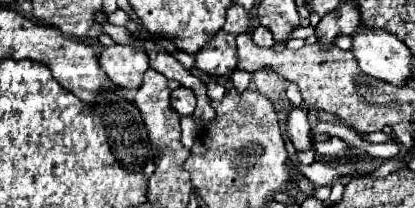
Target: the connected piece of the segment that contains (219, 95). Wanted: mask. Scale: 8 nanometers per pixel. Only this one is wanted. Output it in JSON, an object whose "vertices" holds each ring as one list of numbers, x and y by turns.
{"vertices":[[210,77,206,85,208,85,208,97,210,97,212,101,220,101,220,99,224,99,226,87,222,87,220,83,216,83,216,77]]}

